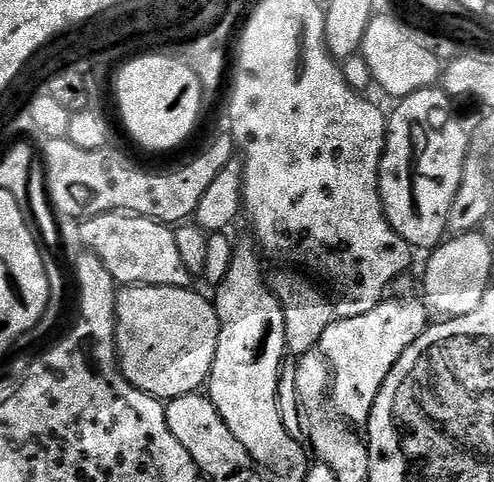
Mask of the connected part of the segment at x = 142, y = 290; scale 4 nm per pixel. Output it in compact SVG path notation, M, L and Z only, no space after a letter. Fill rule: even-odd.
M129 285L116 294L116 351L124 377L136 389L167 403L175 397L205 388L218 351L220 320L216 306L195 288L179 289L161 285Z

